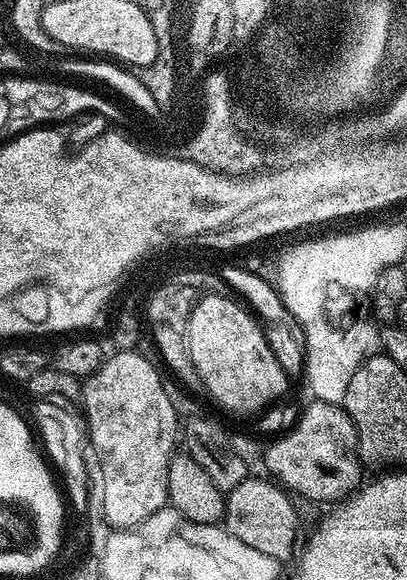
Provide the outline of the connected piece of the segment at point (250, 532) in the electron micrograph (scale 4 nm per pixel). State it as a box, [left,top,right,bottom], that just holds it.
[222,475,298,562]

